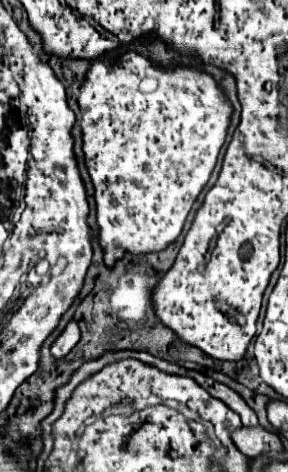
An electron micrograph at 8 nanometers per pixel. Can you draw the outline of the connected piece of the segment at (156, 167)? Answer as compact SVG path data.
M136 51L119 55L112 64L96 61L76 99L81 115L76 124L82 130L86 167L96 191L96 221L106 265L114 265L126 251L162 251L180 235L192 203L210 179L216 155L226 139L232 105L208 73L178 67L162 69Z

